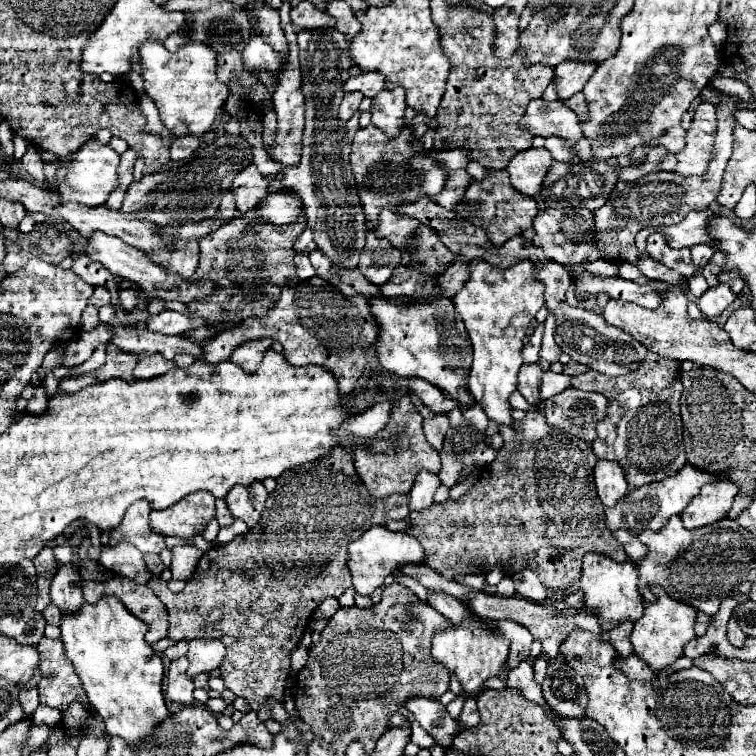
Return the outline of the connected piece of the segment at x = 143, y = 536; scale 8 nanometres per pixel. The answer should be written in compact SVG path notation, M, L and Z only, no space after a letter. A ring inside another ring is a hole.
M136 501L134 507L130 507L130 515L124 515L122 523L112 529L110 543L128 541L142 553L160 553L164 545L164 537L148 525L148 503Z

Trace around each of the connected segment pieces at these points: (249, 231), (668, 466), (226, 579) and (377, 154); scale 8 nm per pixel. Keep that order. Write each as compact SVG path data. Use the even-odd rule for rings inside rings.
M234 219L234 223L228 223L226 227L214 231L210 239L202 239L200 243L200 265L196 269L196 275L208 277L216 283L216 287L224 285L256 285L258 279L266 279L276 285L296 285L300 279L296 275L294 267L294 239L302 233L306 227L306 221L298 225L286 225L286 227L250 227L246 219Z
M648 351L640 371L624 377L608 377L588 369L584 375L572 377L572 387L606 395L608 415L596 427L592 451L598 459L620 463L630 485L642 487L654 481L662 481L686 465L680 419L680 361Z
M338 447L330 459L322 463L306 463L294 471L284 471L276 479L276 489L268 495L266 511L262 519L246 537L238 537L224 545L214 545L200 557L196 573L186 581L184 591L172 593L164 579L152 575L148 585L154 595L166 605L170 615L168 637L172 641L190 639L220 639L226 645L226 657L220 665L220 677L236 697L246 699L260 721L270 719L266 697L282 701L284 679L290 673L290 653L298 647L304 631L308 629L314 609L326 597L340 597L350 585L350 571L344 549L350 541L358 539L372 525L384 525L390 519L404 519L408 495L390 495L386 499L374 499L360 483L352 453Z
M402 125L400 135L390 139L378 127L364 127L356 131L352 141L354 145L354 159L352 159L352 173L356 181L356 191L362 203L362 211L366 217L368 229L378 227L378 217L382 209L390 209L398 213L400 207L412 203L420 197L434 197L444 191L446 185L446 169L436 163L426 149L422 149L422 141L414 137L412 125Z

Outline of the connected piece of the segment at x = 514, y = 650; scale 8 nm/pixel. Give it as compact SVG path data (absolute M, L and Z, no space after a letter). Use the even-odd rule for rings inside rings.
M498 621L498 629L502 631L502 635L506 635L506 639L510 641L510 655L508 655L508 669L516 667L516 663L520 663L522 659L528 657L530 653L530 643L532 643L532 635L526 627L522 627L516 621Z

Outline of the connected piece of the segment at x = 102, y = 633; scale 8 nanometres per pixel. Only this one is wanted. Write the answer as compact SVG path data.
M106 595L94 605L84 603L80 611L64 613L60 631L64 655L74 665L92 709L102 717L106 733L118 735L130 745L144 741L154 725L170 715L160 685L164 677L162 659L144 641L148 625L126 611L116 595Z

